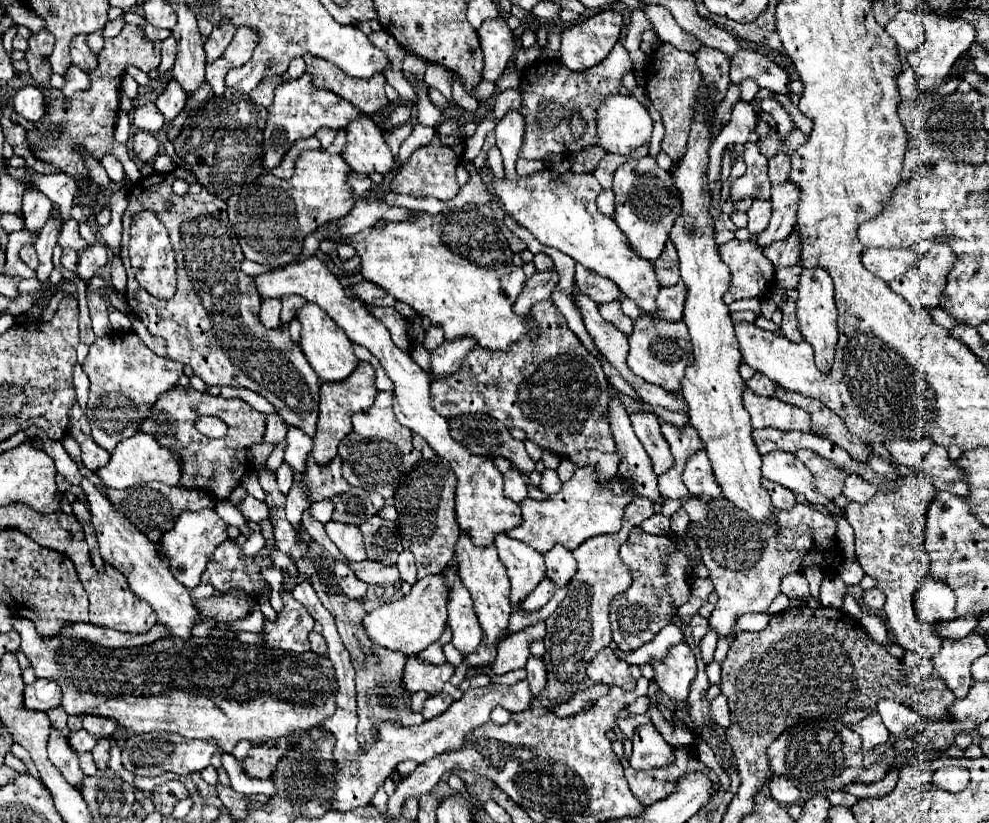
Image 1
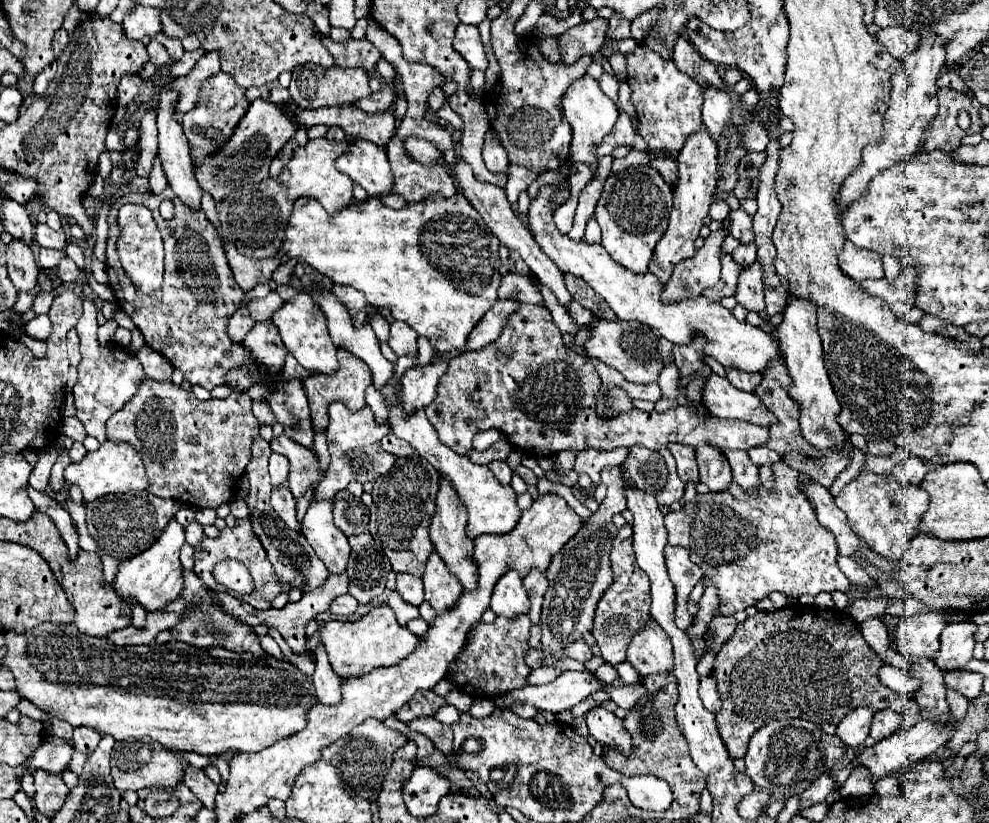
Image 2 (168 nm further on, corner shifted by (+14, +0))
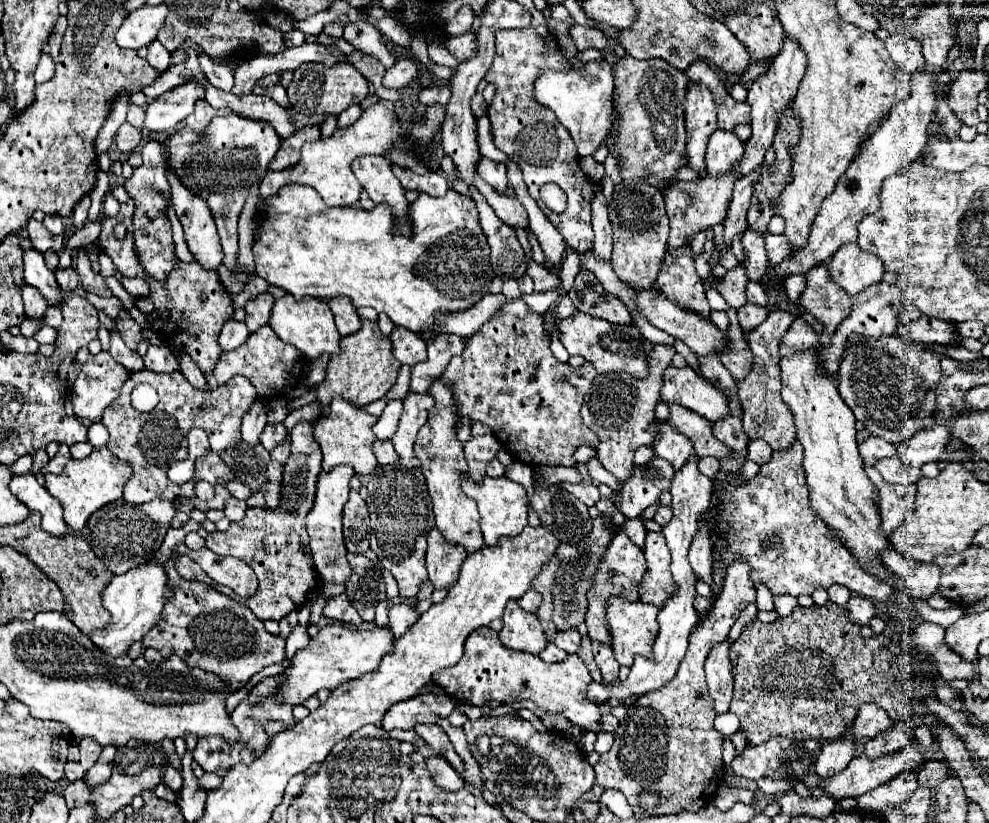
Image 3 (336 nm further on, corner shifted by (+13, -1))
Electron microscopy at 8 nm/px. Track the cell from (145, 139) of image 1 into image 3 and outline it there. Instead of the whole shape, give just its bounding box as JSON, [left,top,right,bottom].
[114,122,142,154]

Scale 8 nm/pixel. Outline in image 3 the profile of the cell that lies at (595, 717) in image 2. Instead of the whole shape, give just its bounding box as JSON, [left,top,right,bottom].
[434,626,602,732]

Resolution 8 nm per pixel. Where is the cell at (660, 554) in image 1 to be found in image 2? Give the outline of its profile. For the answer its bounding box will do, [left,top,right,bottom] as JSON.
[593,515,651,667]

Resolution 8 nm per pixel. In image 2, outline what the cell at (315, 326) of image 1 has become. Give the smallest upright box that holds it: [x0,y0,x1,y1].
[271,293,339,375]

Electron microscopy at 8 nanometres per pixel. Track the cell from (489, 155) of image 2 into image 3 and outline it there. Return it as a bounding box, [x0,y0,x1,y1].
[478,158,508,192]

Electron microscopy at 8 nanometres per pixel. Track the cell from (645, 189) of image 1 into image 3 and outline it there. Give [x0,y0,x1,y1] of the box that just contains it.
[608,180,668,288]

